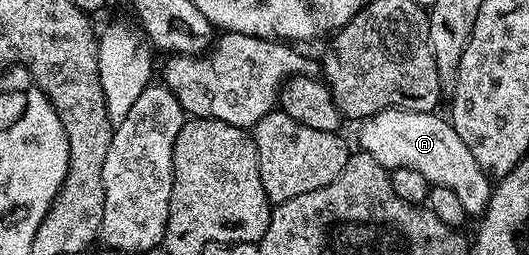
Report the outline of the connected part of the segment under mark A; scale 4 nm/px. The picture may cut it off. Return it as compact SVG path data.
M383 109L361 124L364 126L360 129L359 148L374 155L374 159L378 159L378 163L389 171L402 167L422 171L429 186L450 187L469 215L483 215L492 198L493 182L482 171L482 167L478 167L474 155L470 155L470 147L462 143L451 120L444 118L443 121L440 116L439 112L415 113L405 109Z

